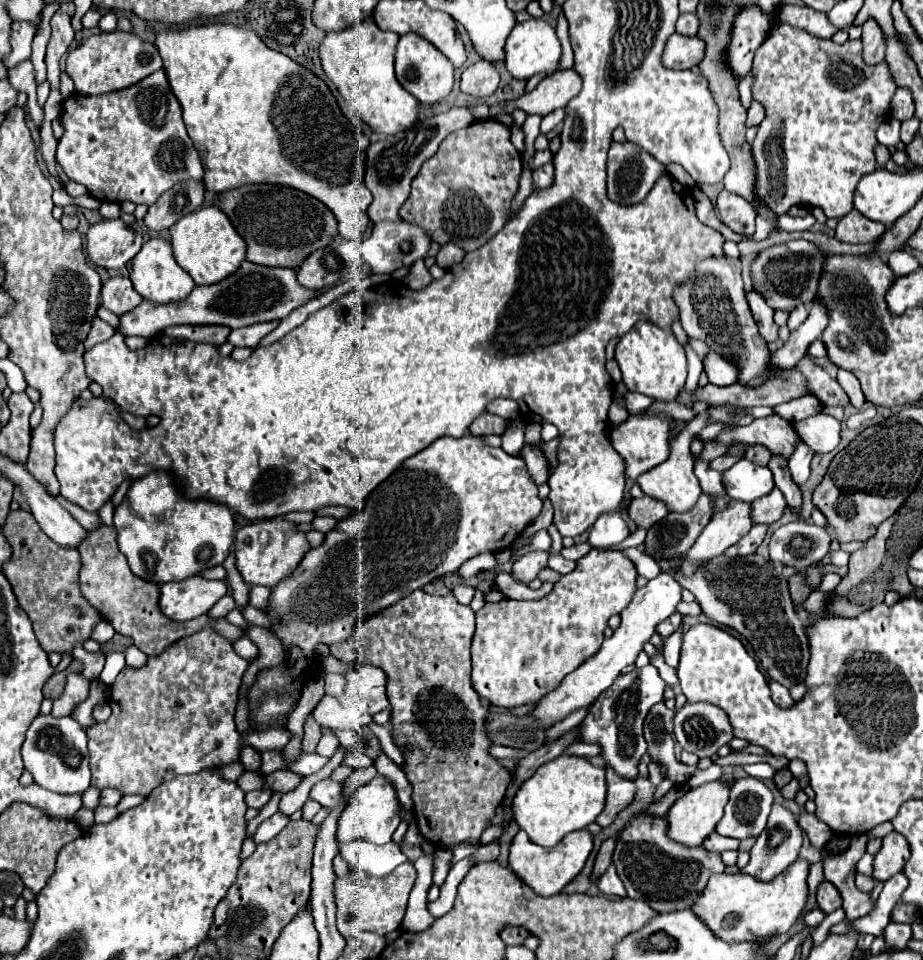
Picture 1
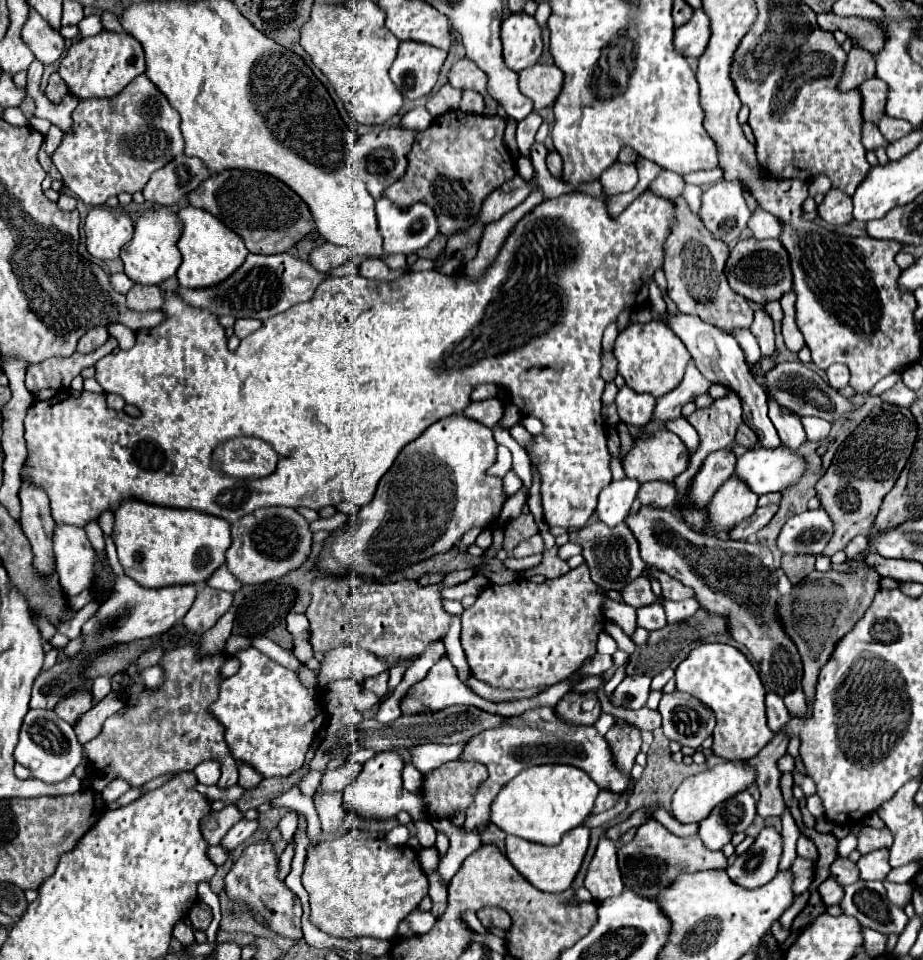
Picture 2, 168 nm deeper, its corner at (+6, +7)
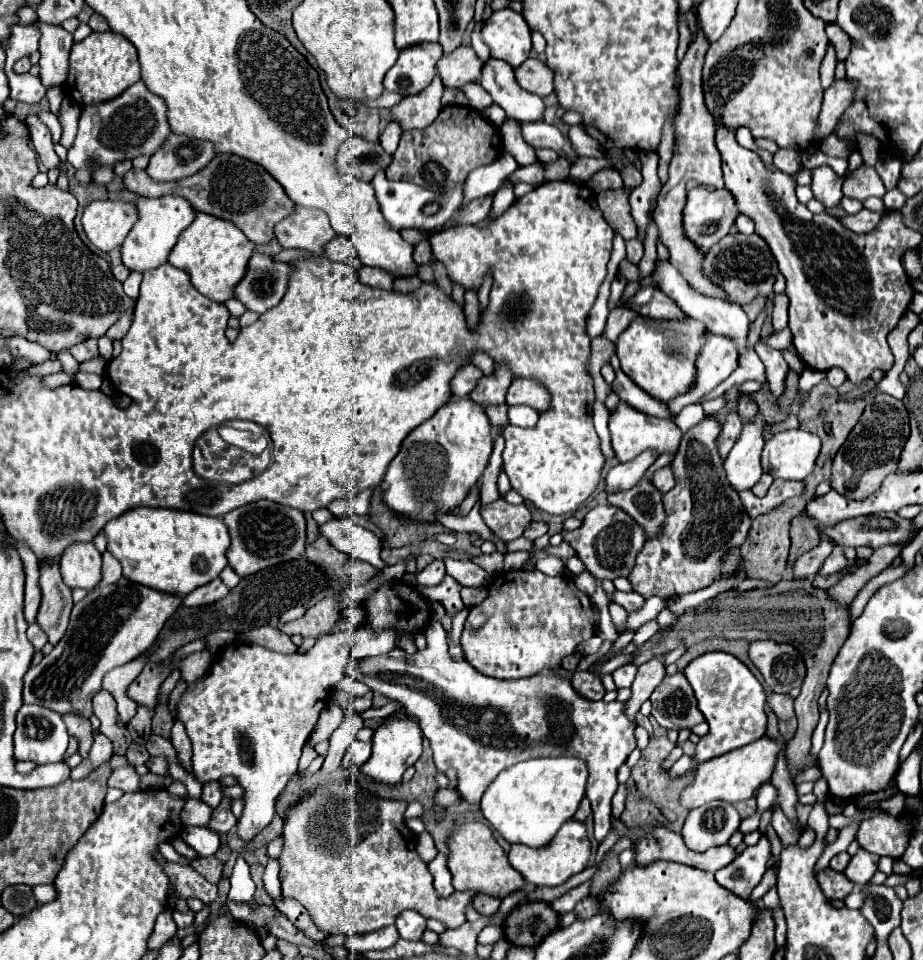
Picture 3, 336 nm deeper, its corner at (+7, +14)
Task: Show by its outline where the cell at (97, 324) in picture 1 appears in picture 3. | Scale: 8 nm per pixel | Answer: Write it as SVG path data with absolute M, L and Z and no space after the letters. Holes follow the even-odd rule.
M88 338L88 342L82 342L82 344L72 346L70 352L76 358L76 362L86 362L86 360L92 360L92 358L98 358L100 356L98 344L96 344L94 338Z

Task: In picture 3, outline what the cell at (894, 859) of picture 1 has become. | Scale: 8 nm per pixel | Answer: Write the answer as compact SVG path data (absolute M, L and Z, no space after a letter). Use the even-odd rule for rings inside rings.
M858 850L854 856L852 856L852 860L850 860L850 864L846 866L846 870L844 870L844 874L854 882L854 884L860 884L860 886L864 886L864 884L868 884L868 880L874 876L874 872L878 870L878 856L876 854L870 854L870 852L866 852L866 850Z

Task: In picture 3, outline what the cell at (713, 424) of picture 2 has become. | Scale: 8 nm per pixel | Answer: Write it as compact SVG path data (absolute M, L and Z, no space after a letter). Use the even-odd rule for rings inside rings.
M706 416L694 428L690 428L672 460L676 486L662 496L666 520L656 538L648 538L636 564L628 574L632 590L644 598L660 596L672 600L682 594L706 588L722 576L724 556L740 548L748 538L752 526L738 492L726 482L722 458L716 450L716 436L720 424Z

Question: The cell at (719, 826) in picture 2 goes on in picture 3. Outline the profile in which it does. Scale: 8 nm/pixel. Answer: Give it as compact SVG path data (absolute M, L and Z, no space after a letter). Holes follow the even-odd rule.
M708 802L688 812L682 826L682 838L694 852L706 852L712 846L728 844L742 818L728 802Z

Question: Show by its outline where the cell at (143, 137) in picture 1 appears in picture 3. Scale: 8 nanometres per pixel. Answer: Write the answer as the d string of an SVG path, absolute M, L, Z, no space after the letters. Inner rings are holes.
M136 82L118 98L98 106L86 106L82 110L76 142L68 150L68 162L76 168L78 182L86 184L92 180L90 164L114 166L116 162L132 160L140 154L152 156L168 134L170 126L164 114L164 102L154 94L148 94L148 88L142 82Z

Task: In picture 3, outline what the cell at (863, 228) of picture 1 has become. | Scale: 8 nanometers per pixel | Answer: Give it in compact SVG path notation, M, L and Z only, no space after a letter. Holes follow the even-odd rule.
M820 166L812 170L812 192L814 198L820 200L826 208L834 208L842 200L842 178L834 174L830 166Z

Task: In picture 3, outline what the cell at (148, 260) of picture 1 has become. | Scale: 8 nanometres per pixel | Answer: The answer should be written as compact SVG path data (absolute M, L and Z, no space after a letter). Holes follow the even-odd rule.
M160 196L160 198L140 198L138 206L138 222L128 232L122 244L122 264L132 272L146 272L164 262L168 262L168 254L178 242L178 236L184 228L194 220L194 208L182 196Z

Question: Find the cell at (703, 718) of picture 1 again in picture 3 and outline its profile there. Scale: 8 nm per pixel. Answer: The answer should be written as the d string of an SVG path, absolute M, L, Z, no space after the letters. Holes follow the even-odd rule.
M682 672L666 676L650 696L654 708L652 716L664 728L692 728L704 720L698 710L690 682Z

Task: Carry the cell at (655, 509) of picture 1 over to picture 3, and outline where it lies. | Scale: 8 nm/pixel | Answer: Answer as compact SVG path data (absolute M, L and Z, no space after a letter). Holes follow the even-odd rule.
M670 464L654 472L654 476L652 476L652 484L654 484L662 494L666 494L668 490L674 488L674 474L672 474Z

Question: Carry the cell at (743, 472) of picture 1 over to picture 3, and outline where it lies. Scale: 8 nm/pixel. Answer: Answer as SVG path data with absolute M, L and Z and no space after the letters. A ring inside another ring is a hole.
M786 430L774 434L762 450L762 468L774 478L804 480L820 454L820 438L806 430Z

